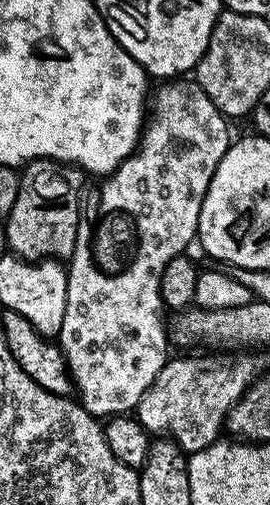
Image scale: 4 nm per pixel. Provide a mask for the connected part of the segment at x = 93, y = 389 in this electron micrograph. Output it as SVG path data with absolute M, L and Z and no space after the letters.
M171 78L160 84L163 85L156 92L154 89L153 99L149 104L150 119L146 121L143 135L139 138L139 147L135 149L135 153L125 162L121 162L118 170L110 173L106 178L100 179L96 183L99 185L91 193L89 193L90 191L86 193L81 204L81 215L77 226L77 246L73 250L67 268L65 318L57 337L57 343L62 348L63 356L67 360L67 369L71 372L71 383L77 393L78 403L82 404L83 409L89 415L96 418L110 418L134 413L139 407L141 398L145 398L149 386L153 386L157 374L161 374L161 370L168 362L169 337L165 323L163 299L161 298L161 270L165 270L165 266L169 266L169 258L186 253L188 251L187 243L196 239L201 206L205 202L209 182L213 182L213 174L217 170L221 158L225 158L228 148L233 143L233 136L227 133L228 117L222 116L217 110L217 106L213 106L213 102L209 102L209 94L205 94L205 90L201 90L201 86L196 84L194 79Z

